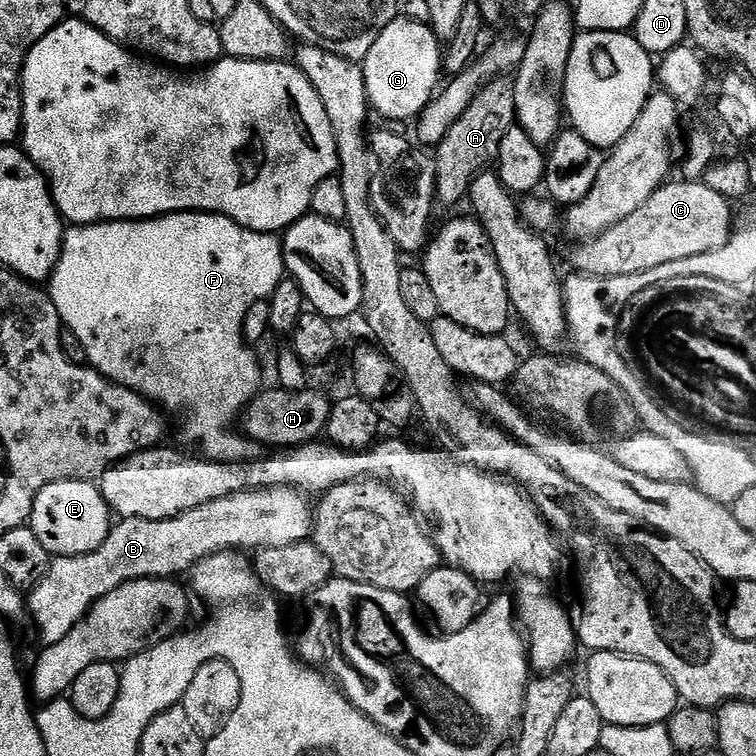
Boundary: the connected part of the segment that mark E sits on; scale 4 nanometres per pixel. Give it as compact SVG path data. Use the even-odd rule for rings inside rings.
M59 480L43 488L38 498L34 498L30 527L53 557L81 556L98 550L98 546L106 542L113 523L113 513L93 481Z

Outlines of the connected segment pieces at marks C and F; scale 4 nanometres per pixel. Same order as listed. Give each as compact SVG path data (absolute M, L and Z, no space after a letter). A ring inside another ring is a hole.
M683 178L666 182L643 206L638 206L634 214L622 218L618 226L610 226L595 240L577 243L572 252L572 264L581 276L601 276L610 278L618 274L642 274L642 270L654 270L654 266L663 266L665 262L682 262L682 258L694 258L694 254L710 254L710 250L718 250L718 246L726 246L731 238L733 205L718 190L710 190L699 179Z
M172 212L169 216L155 216L153 220L145 222L105 222L69 227L64 234L56 269L52 272L54 285L56 284L56 292L54 291L56 309L62 313L65 321L72 320L70 330L78 337L78 342L82 342L88 364L102 370L108 380L134 390L145 400L159 406L165 413L173 412L176 415L176 424L180 427L180 440L185 444L183 445L185 449L193 448L188 450L197 457L212 461L213 464L234 465L243 465L251 461L255 457L252 455L258 452L257 445L247 436L237 429L237 433L232 429L232 423L235 420L237 423L241 419L248 403L262 391L260 364L252 353L255 351L244 338L246 310L257 298L271 298L285 276L284 245L279 235L271 232L252 232L249 228L235 224L230 218L214 212Z

